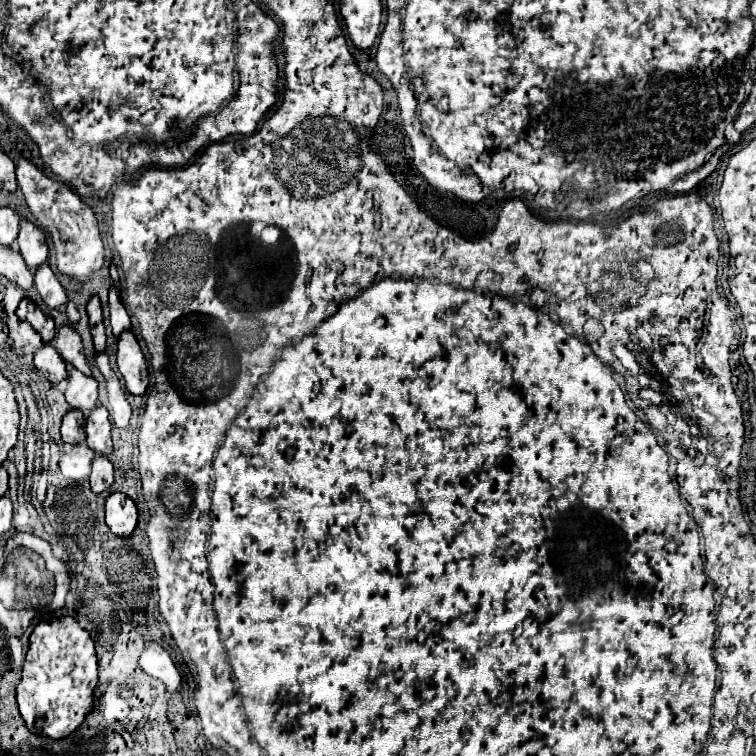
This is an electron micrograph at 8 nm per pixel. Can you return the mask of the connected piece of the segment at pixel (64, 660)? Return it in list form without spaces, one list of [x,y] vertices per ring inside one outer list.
[[[72,616],[40,622],[30,636],[30,650],[18,684],[18,708],[26,728],[52,740],[70,736],[94,710],[96,682],[96,650],[90,634]]]

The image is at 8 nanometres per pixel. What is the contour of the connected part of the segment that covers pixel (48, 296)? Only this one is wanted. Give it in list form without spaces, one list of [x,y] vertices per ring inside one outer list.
[[[42,264],[42,266],[36,268],[36,272],[34,272],[34,284],[36,284],[42,300],[50,308],[56,308],[56,306],[62,306],[62,304],[68,302],[62,284],[58,282],[56,274],[52,272],[52,268],[48,264]]]

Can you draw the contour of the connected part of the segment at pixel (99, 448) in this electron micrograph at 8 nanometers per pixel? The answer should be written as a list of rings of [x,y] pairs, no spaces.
[[[98,406],[92,410],[92,414],[86,418],[86,442],[88,446],[102,456],[112,454],[112,438],[110,438],[110,420],[108,410],[104,406]]]

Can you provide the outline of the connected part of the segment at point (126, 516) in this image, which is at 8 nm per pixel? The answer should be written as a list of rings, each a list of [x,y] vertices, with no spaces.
[[[112,492],[106,498],[106,524],[116,536],[130,536],[138,522],[136,504],[120,492]]]

